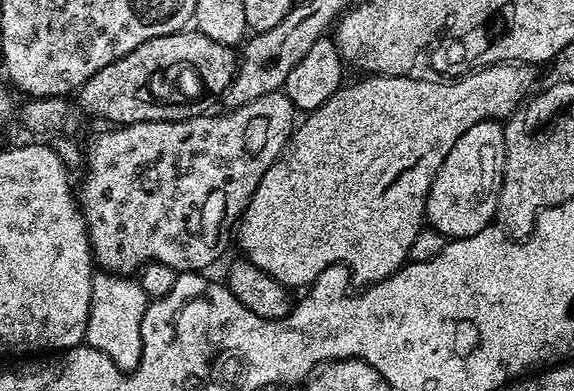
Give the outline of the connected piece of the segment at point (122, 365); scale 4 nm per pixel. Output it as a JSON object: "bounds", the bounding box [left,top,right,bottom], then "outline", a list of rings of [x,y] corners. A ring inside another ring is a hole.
{"bounds":[86,271,149,374],"outline":[[[96,271],[91,277],[91,313],[87,319],[86,347],[101,350],[125,374],[141,362],[141,318],[145,318],[149,298],[138,279],[113,272]]]}

